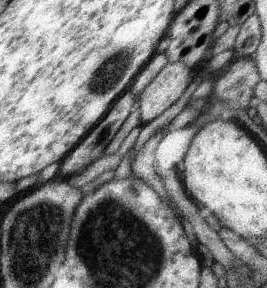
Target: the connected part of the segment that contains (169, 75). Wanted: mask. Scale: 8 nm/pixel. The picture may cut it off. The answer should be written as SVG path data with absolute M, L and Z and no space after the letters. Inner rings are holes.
M183 61L168 62L143 89L137 102L142 124L165 112L171 104L182 101L181 94L191 82L191 66Z

